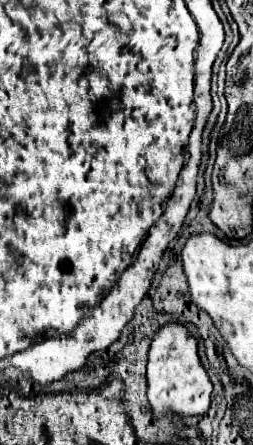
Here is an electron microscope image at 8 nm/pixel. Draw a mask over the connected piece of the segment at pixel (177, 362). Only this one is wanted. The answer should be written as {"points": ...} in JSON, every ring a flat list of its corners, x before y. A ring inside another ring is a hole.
{"points":[[166,324,156,332,148,350,148,402,156,418,166,414,202,416,210,408,212,382,198,358,198,344,194,336,180,324]]}

